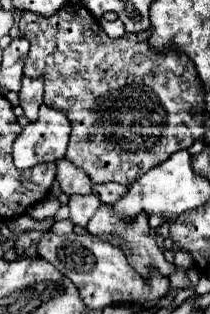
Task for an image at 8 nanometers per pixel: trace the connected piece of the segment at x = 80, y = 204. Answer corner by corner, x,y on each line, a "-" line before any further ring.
72,196
70,198
70,220
78,226
86,226
98,208
98,196

